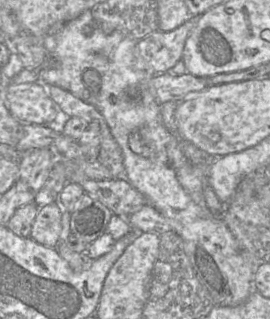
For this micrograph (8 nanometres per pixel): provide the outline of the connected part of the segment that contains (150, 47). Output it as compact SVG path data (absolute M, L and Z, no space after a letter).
M200 16L168 32L156 30L140 39L135 47L137 67L150 75L166 73L182 60L185 42Z

